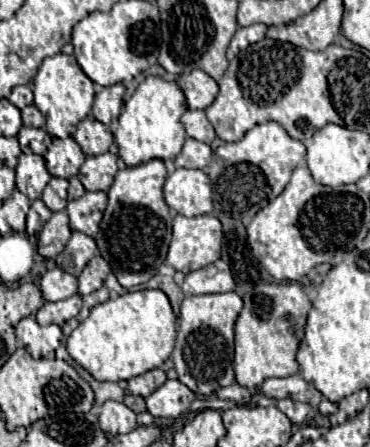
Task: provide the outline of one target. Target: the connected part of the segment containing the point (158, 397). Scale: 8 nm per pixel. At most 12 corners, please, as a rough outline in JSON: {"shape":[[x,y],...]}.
{"shape":[[179,380],[145,398],[149,414],[179,418],[195,394]]}

